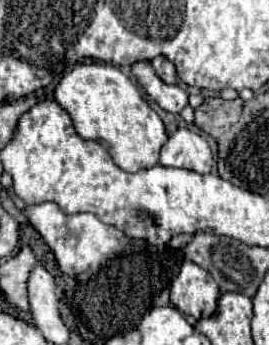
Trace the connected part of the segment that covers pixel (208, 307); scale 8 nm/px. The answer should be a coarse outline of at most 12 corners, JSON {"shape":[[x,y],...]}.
{"shape":[[184,261],[170,285],[172,305],[196,319],[216,311],[212,275]]}

